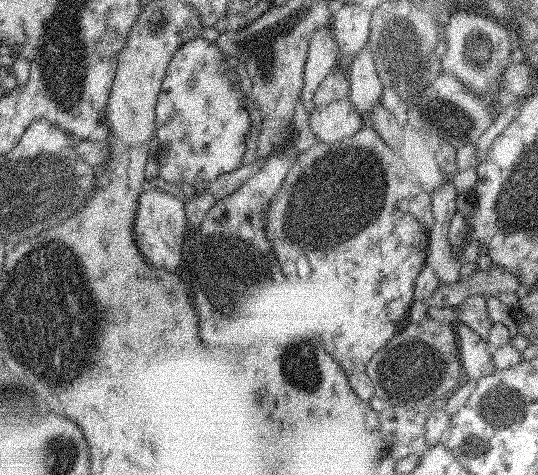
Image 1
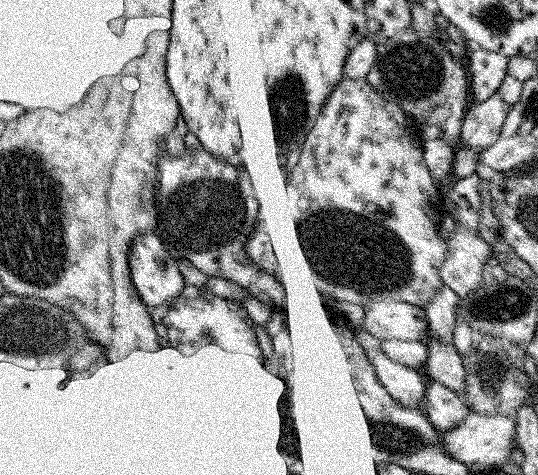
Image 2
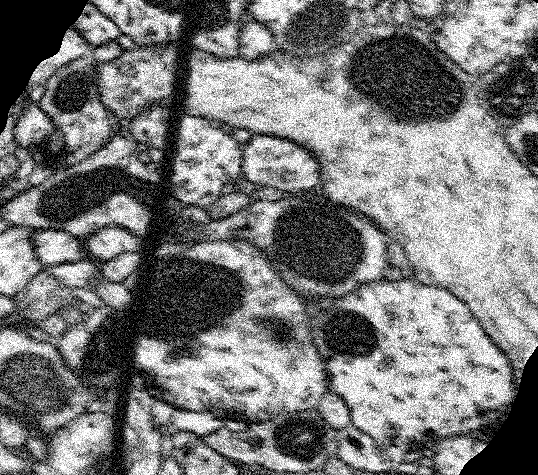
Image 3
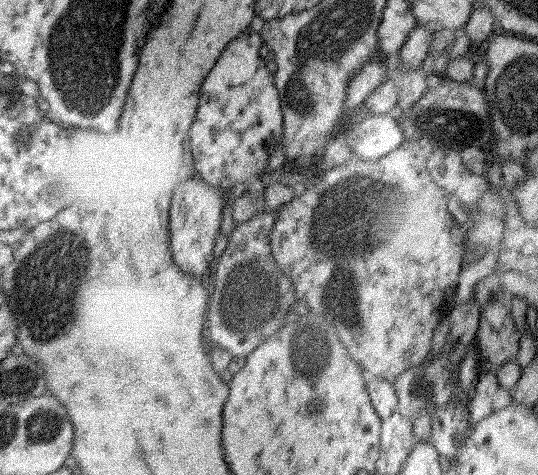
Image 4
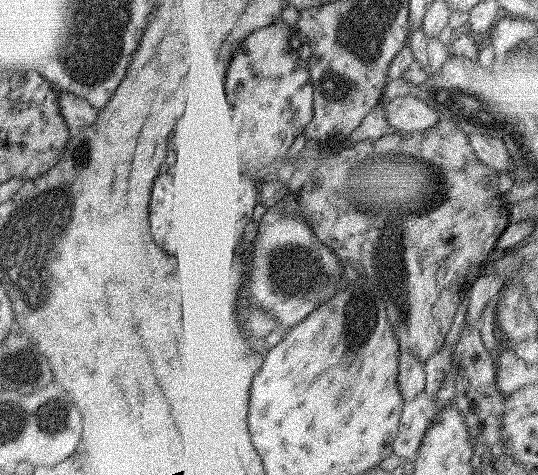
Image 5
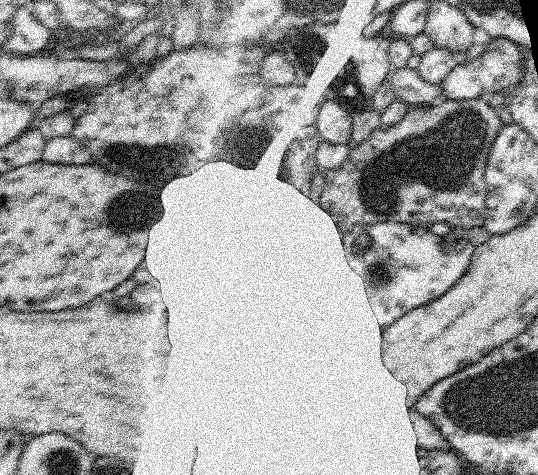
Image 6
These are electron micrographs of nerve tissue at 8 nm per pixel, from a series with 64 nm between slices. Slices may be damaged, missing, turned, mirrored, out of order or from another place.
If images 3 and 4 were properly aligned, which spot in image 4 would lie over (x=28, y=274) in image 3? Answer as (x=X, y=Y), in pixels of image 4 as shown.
(x=433, y=24)

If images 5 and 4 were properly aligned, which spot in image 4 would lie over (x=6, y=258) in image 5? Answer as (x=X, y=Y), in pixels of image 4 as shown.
(x=19, y=293)

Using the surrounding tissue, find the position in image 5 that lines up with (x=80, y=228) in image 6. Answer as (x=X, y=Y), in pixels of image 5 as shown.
(x=337, y=378)

